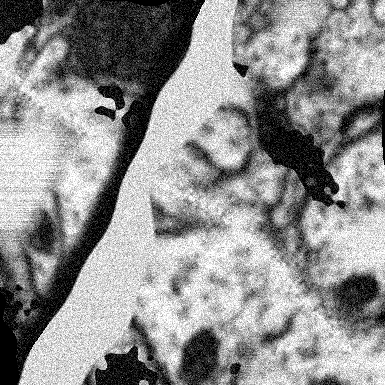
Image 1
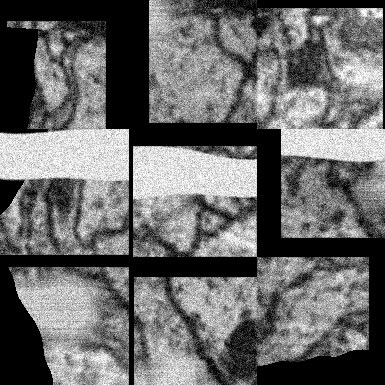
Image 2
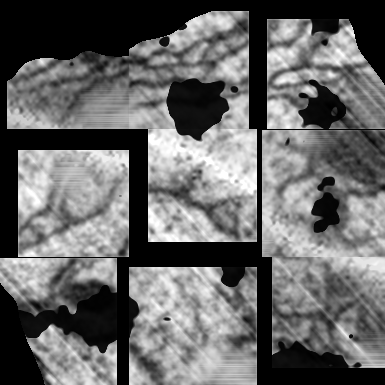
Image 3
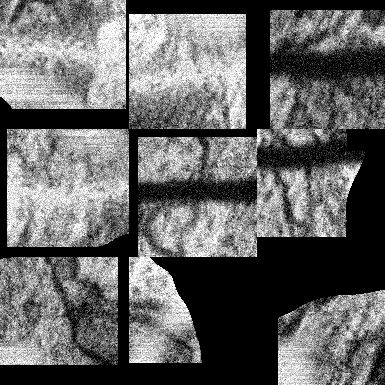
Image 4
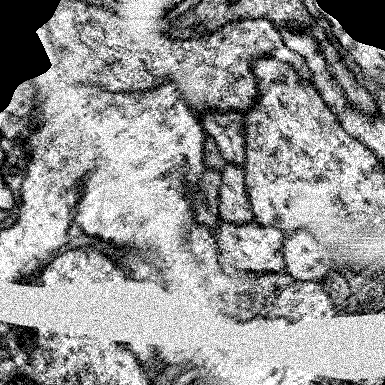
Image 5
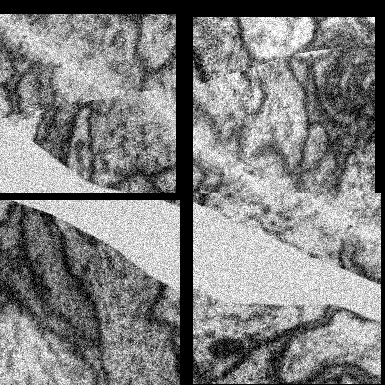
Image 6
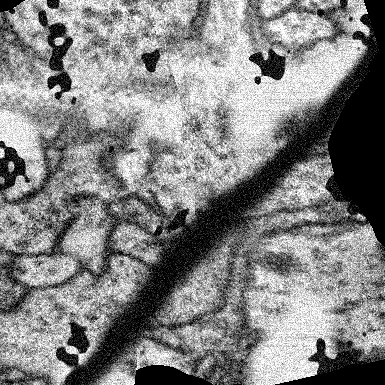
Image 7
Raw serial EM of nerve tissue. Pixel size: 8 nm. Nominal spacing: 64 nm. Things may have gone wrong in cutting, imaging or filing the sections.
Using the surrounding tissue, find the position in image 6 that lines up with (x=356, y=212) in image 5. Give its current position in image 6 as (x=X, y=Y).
(x=85, y=35)

